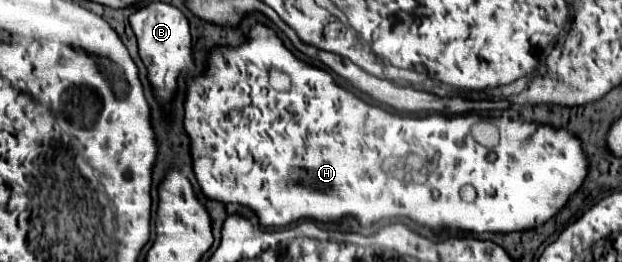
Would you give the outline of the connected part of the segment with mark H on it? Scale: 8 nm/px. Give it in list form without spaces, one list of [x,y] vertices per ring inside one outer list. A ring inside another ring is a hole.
[[[256,25],[248,31],[248,39],[246,39],[246,45],[240,45],[238,49],[232,49],[232,47],[222,47],[222,49],[214,49],[210,55],[208,55],[208,69],[202,77],[198,79],[192,79],[188,81],[188,95],[186,95],[186,103],[184,103],[184,129],[190,137],[190,151],[192,151],[192,159],[194,159],[194,173],[196,173],[196,179],[204,191],[206,197],[210,199],[216,199],[216,201],[222,201],[222,203],[240,203],[240,205],[246,205],[250,209],[254,209],[260,217],[260,223],[266,225],[266,227],[286,227],[290,225],[292,221],[300,221],[300,219],[318,219],[318,221],[340,221],[344,217],[356,217],[364,227],[370,227],[372,223],[380,221],[380,219],[394,219],[394,217],[410,217],[410,219],[416,219],[418,223],[426,225],[428,229],[440,233],[444,227],[456,227],[456,229],[462,229],[462,231],[472,231],[472,233],[512,233],[512,231],[526,231],[526,229],[532,229],[532,227],[538,227],[542,225],[544,221],[548,221],[552,215],[556,215],[560,211],[560,207],[564,207],[564,203],[568,201],[568,195],[576,193],[576,189],[580,189],[580,183],[584,181],[584,175],[588,171],[588,161],[584,159],[584,151],[580,147],[580,141],[578,139],[572,139],[572,135],[568,131],[558,131],[554,127],[548,127],[548,125],[536,125],[536,123],[514,123],[514,121],[508,121],[508,119],[502,119],[500,121],[500,141],[496,147],[492,147],[492,161],[490,161],[490,149],[478,145],[474,141],[474,135],[472,135],[472,125],[476,121],[476,115],[460,115],[460,117],[444,117],[444,115],[426,115],[426,117],[398,117],[398,115],[392,115],[388,111],[384,111],[382,107],[378,105],[370,105],[370,103],[364,103],[356,92],[348,89],[348,87],[340,87],[332,81],[332,77],[322,71],[322,69],[316,69],[316,67],[310,67],[302,61],[298,61],[286,47],[284,43],[276,37],[276,33],[264,25]],[[272,69],[280,69],[284,73],[288,73],[292,77],[292,89],[286,91],[286,93],[280,93],[276,91],[272,85],[266,85],[266,77],[264,75],[270,75]],[[471,133],[472,139],[472,167],[456,167],[454,173],[450,173],[448,165],[442,165],[444,159],[448,159],[448,149],[450,149],[450,143],[456,143],[456,139],[464,143],[466,135]],[[432,145],[432,151],[434,151],[434,159],[438,161],[438,165],[434,167],[434,159],[432,163],[426,161],[428,165],[424,165],[420,171],[414,171],[412,163],[408,161],[408,153],[414,153],[414,155],[420,155],[422,157],[422,151],[428,151]],[[438,177],[444,177],[448,179],[448,183],[438,183]],[[458,179],[480,179],[480,183],[468,183],[468,181],[458,181]],[[464,185],[472,185],[474,191],[476,191],[476,199],[474,201],[464,201],[462,195],[460,195],[460,189]]]

